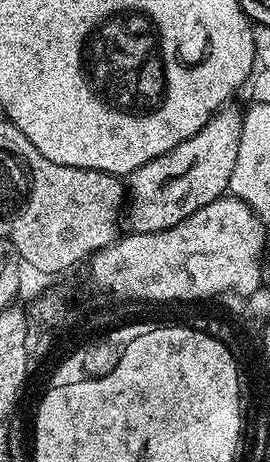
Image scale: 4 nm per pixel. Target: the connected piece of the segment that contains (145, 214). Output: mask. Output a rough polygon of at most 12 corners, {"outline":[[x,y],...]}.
{"outline":[[243,112],[132,172],[127,218],[164,232],[229,192]]}

